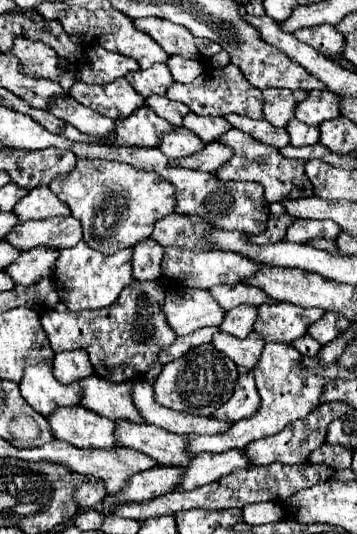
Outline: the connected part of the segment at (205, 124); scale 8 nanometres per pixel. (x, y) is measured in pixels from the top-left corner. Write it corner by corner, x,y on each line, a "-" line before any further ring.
189,112
185,118
183,118
183,126
189,128
191,132
195,132
205,144
217,140
221,134
225,134
231,124
225,120
225,118
211,118
211,116
199,116
199,114
193,114

